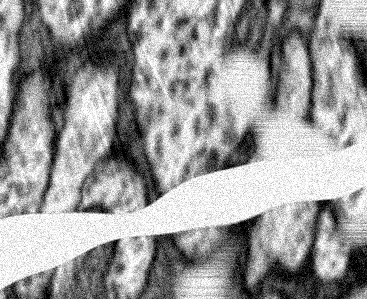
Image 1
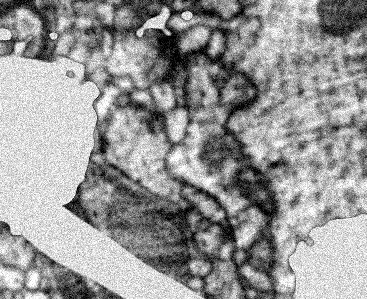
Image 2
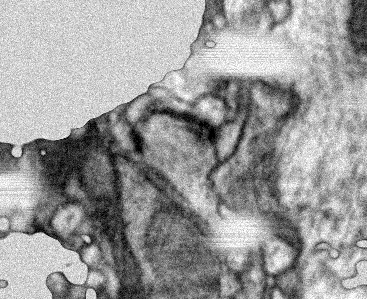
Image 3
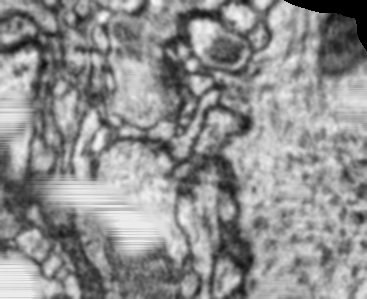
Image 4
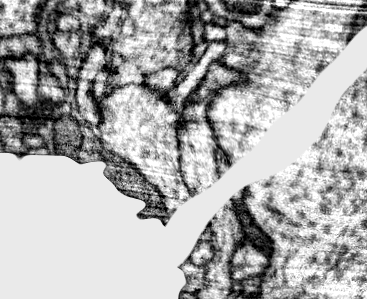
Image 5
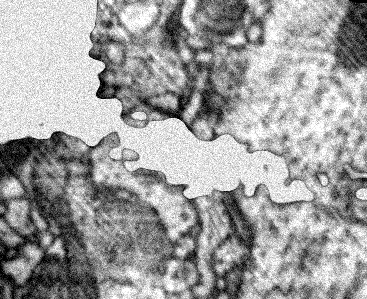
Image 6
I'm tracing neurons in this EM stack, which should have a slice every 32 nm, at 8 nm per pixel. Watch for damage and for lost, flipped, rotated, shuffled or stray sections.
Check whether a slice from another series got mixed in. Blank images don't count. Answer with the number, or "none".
1

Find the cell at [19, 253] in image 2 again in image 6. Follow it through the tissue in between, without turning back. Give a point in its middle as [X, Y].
[18, 217]

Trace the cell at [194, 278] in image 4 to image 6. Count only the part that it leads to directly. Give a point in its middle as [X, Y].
[187, 247]

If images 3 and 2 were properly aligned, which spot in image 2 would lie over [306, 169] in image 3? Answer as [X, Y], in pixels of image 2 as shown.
[271, 136]

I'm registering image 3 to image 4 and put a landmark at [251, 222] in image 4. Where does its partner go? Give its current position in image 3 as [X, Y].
[291, 211]

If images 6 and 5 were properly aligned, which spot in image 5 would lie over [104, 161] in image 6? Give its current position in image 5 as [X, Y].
[107, 134]

